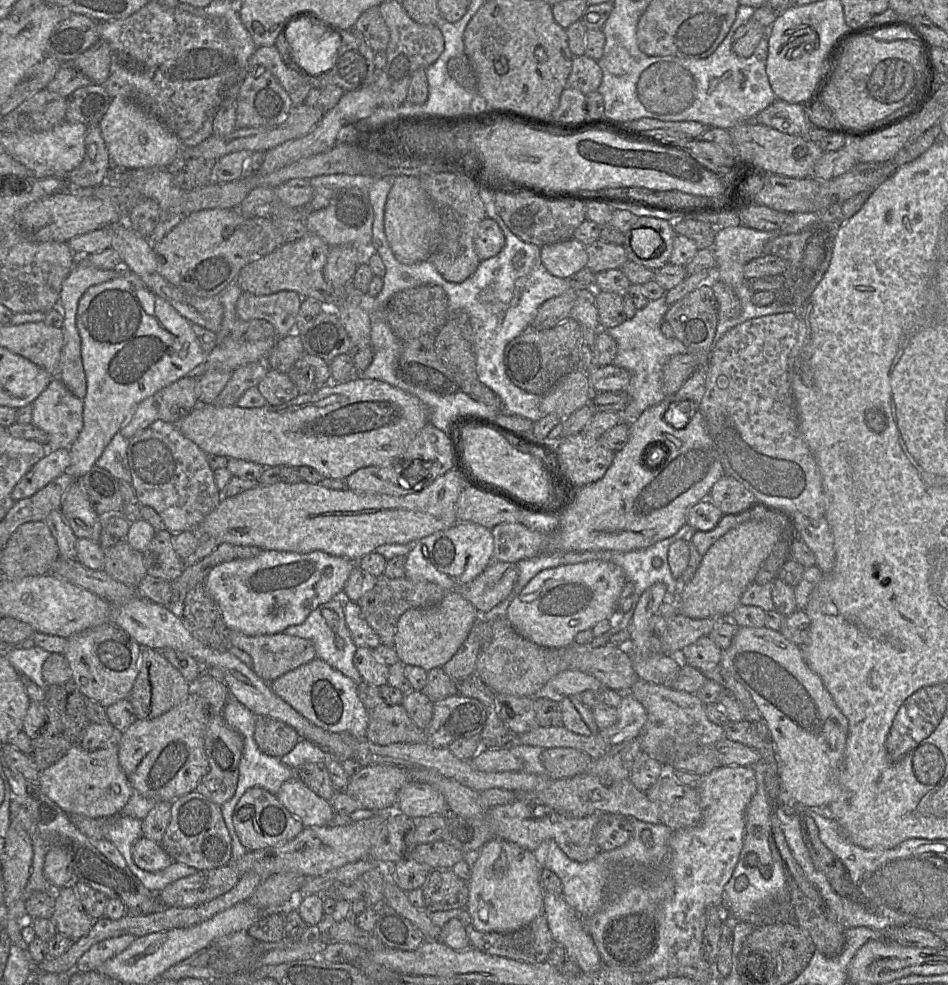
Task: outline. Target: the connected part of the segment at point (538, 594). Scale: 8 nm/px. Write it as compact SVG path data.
M592 560L546 569L533 577L513 599L507 609L506 619L522 637L541 647L567 647L574 643L579 632L592 629L603 620L616 618L618 601L626 582L623 569L611 562Z

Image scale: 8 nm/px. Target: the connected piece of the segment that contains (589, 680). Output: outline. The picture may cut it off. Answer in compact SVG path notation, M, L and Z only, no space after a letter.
M565 670L550 679L534 696L560 703L569 696L579 696L587 690L602 692L602 683L593 675L578 670Z

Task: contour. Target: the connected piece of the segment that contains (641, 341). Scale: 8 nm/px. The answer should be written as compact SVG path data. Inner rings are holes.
M665 296L658 300L648 301L647 305L638 310L632 319L627 319L625 322L614 328L606 329L608 334L617 343L617 354L612 365L626 369L630 373L630 383L627 387L627 394L629 396L629 403L621 414L620 423L633 423L646 409L656 405L666 398L663 386L663 369L669 359L676 354L689 353L685 345L676 337L666 338L661 331L661 324L664 321L665 314L670 305L666 303Z

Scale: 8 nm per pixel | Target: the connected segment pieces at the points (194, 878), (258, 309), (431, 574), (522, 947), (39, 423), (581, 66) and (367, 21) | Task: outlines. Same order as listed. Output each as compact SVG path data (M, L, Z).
M225 865L175 880L156 894L167 907L190 907L227 893L239 879L239 873L231 865Z
M280 291L266 296L242 292L236 304L237 318L243 321L268 321L278 337L295 331L296 317L303 297L295 291Z
M458 522L447 530L435 532L416 542L406 556L405 577L414 581L429 581L446 590L458 590L489 566L493 550L494 540L490 529L473 522Z
M467 908L463 909L458 919L461 921L466 930L471 945L470 947L487 954L497 955L527 963L541 963L548 959L548 956L555 944L548 926L546 914L544 912L539 914L528 925L514 932L508 933L481 932L476 930Z
M54 377L49 385L32 403L32 424L48 435L48 449L68 449L83 428L83 399L72 394L59 377Z
M584 54L574 57L567 86L578 89L586 95L597 91L602 79L603 71L598 62Z
M379 6L364 11L354 28L363 35L366 43L374 52L386 51L390 33L380 14Z

